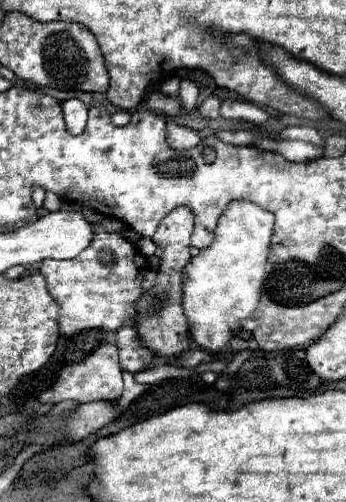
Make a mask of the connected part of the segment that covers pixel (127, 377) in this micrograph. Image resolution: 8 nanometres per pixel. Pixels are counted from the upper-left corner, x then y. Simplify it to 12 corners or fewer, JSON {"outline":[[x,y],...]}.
{"outline":[[123,372],[125,390],[119,408],[125,410],[145,390],[133,374]]}

